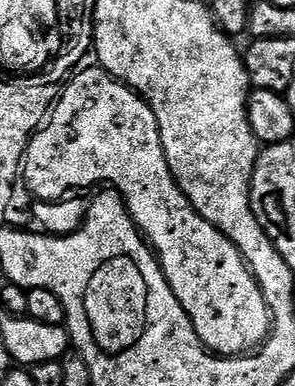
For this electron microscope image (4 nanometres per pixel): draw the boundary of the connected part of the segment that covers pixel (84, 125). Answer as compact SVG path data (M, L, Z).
M95 66L92 70L76 71L69 77L68 83L61 89L58 103L54 105L48 119L45 121L44 127L35 132L34 136L28 141L31 145L29 159L29 183L30 188L40 196L55 197L59 201L63 199L74 187L86 188L89 184L111 184L117 195L124 201L125 211L128 213L131 221L143 232L145 243L149 244L162 272L166 276L168 286L172 286L172 294L176 294L176 298L180 302L180 306L184 306L184 314L188 314L188 318L192 322L192 326L196 330L199 340L203 346L214 353L216 356L232 357L232 356L254 356L261 351L265 351L273 340L274 324L278 324L278 320L274 320L274 307L270 305L268 293L262 289L262 282L254 276L246 260L240 254L240 250L227 238L223 232L216 230L216 226L212 226L212 222L208 222L200 213L192 206L192 202L188 202L188 198L180 190L180 186L176 182L176 178L172 174L172 170L168 166L168 158L164 154L164 146L166 143L160 138L160 126L156 122L156 114L146 105L146 101L134 92L127 84L122 84L119 80L109 76L100 66Z

